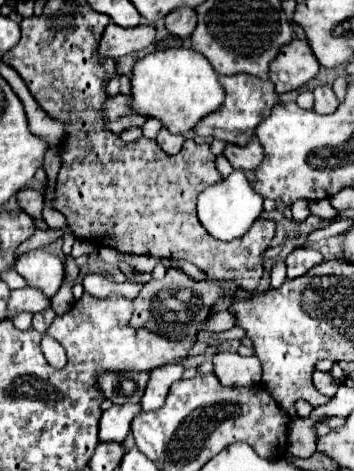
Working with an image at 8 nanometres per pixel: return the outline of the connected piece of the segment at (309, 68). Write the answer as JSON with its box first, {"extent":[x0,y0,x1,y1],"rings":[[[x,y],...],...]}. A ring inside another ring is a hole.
{"extent":[270,40,320,94],"rings":[[[292,40],[270,64],[270,80],[276,84],[276,92],[284,94],[314,80],[318,70],[320,62],[314,58],[308,40]],[[280,72],[286,72],[288,80],[280,80]]]}

